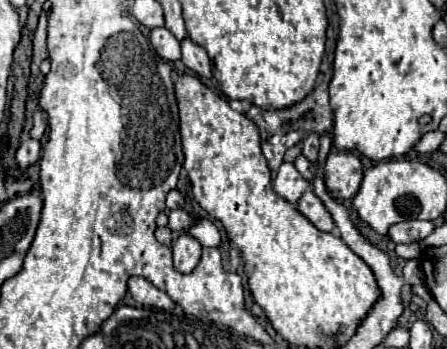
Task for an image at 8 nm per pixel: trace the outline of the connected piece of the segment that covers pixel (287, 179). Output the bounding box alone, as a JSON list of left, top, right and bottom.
[272,162,310,204]

